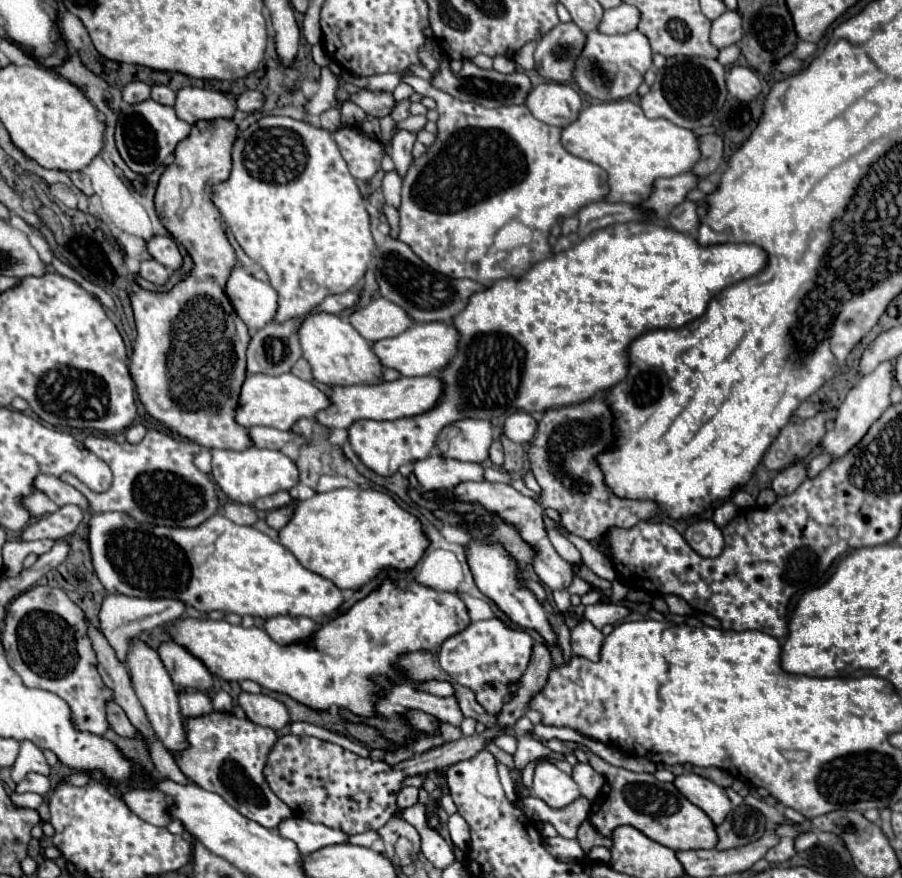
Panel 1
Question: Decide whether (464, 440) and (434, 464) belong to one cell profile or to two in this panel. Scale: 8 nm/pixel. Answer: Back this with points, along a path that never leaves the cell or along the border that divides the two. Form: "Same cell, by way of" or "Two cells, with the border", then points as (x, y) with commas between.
Two cells, with the border (440, 452), (443, 457), (449, 459), (480, 463), (482, 465), (485, 465)

